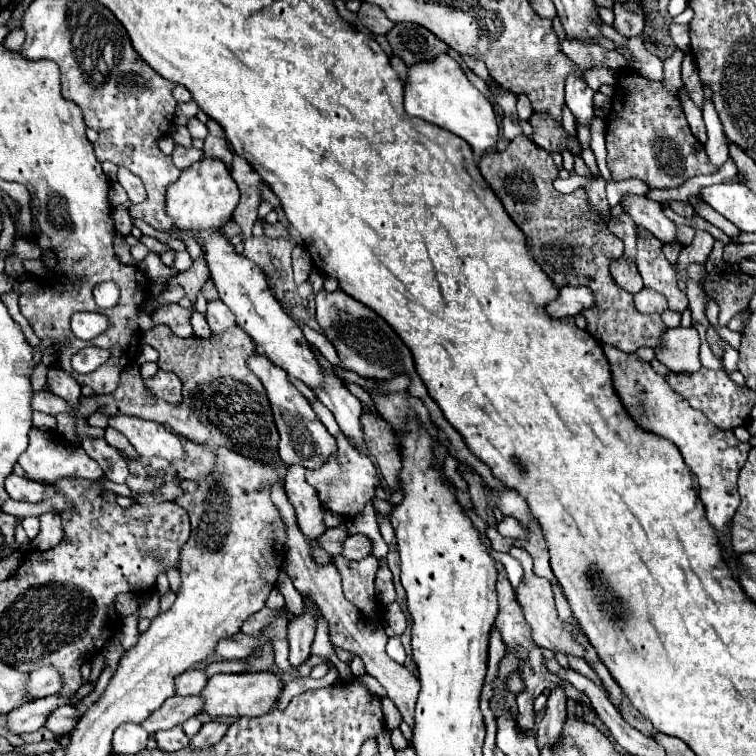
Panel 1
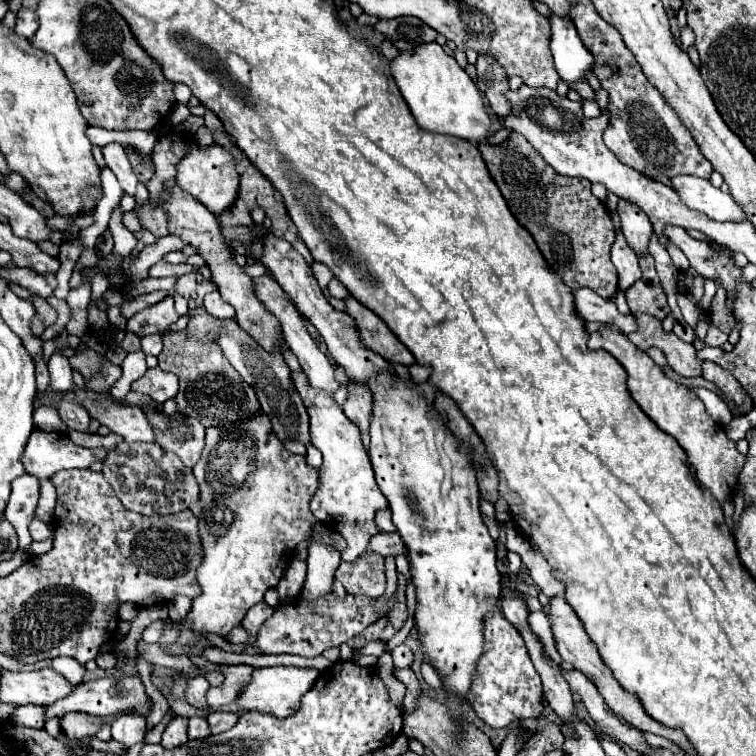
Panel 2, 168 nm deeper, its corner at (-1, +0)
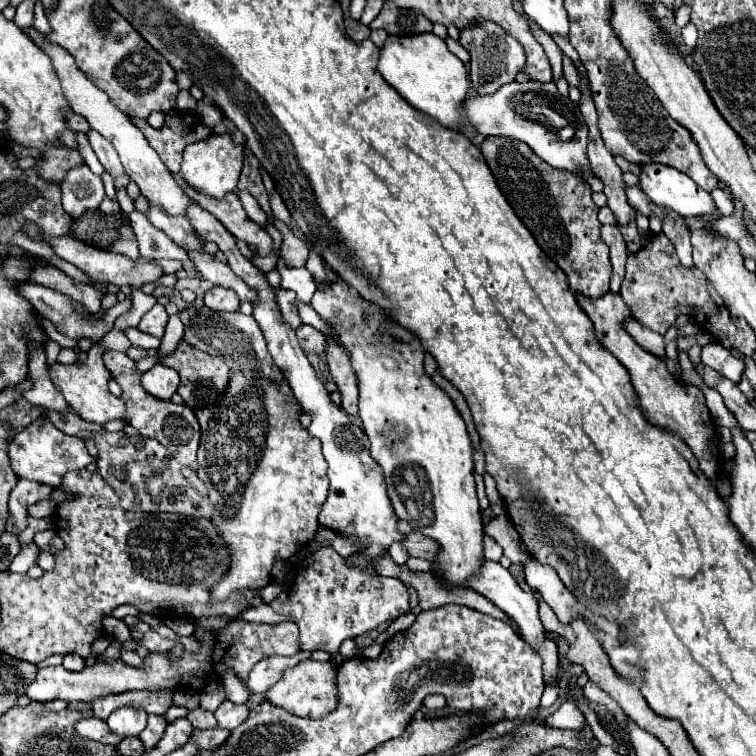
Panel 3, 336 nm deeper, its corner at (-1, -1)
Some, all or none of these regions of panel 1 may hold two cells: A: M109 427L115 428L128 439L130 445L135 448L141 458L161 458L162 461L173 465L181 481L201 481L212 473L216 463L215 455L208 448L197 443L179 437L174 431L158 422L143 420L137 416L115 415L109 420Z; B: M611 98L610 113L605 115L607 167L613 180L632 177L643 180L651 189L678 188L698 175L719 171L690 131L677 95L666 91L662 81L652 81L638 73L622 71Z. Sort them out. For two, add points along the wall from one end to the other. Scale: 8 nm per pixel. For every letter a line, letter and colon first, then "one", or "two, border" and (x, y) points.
A: two, border (181, 437), (186, 455), (172, 464)
B: one

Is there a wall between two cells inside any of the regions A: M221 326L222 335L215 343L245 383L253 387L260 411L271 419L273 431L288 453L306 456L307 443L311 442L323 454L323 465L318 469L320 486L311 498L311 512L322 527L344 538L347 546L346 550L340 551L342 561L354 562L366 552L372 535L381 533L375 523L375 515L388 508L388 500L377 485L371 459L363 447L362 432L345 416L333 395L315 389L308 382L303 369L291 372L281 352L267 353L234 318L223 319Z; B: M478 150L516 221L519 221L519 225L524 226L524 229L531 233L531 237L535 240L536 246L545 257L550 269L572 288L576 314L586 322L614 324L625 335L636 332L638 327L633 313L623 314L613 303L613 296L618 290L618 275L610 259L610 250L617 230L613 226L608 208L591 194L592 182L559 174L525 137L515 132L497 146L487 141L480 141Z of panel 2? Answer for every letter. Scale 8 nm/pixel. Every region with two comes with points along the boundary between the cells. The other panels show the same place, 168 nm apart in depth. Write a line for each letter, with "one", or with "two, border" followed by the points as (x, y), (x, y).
A: two, border (291, 372), (292, 385), (298, 393), (308, 416), (310, 441)
B: two, border (573, 291), (579, 287), (589, 287), (598, 295), (612, 299)

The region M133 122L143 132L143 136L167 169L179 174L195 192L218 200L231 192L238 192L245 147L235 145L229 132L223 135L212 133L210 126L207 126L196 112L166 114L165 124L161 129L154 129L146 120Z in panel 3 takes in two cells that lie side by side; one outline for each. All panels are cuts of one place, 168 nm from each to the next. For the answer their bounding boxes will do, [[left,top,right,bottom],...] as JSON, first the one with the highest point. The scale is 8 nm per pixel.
[[133,112,212,173],[179,132,245,200]]

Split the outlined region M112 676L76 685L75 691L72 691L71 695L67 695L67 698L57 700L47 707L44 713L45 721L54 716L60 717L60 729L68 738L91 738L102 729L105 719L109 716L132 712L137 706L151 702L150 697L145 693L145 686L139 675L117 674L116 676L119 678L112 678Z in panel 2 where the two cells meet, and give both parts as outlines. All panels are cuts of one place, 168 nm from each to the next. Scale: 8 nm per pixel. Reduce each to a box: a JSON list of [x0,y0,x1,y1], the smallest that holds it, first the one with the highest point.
[[44,674,150,721],[60,712,104,739]]

